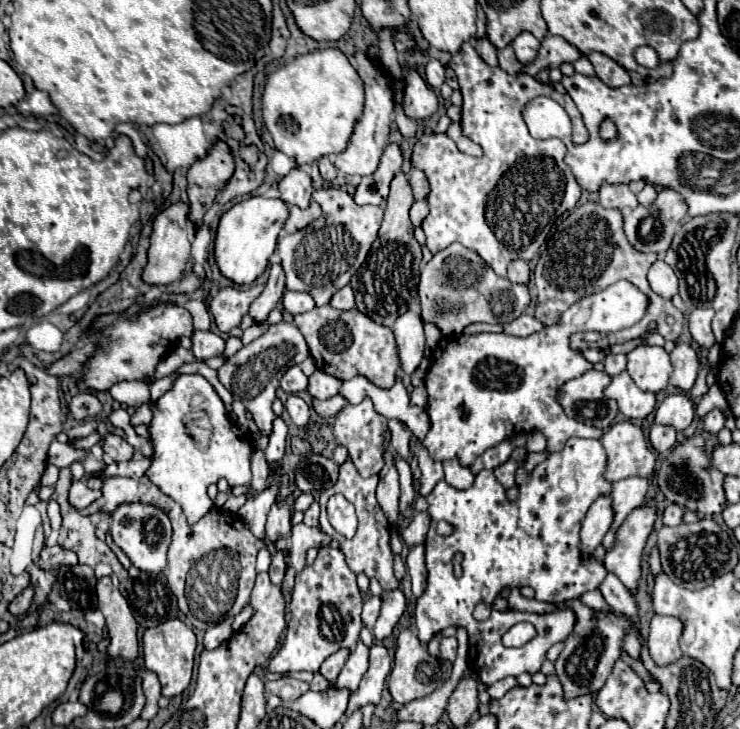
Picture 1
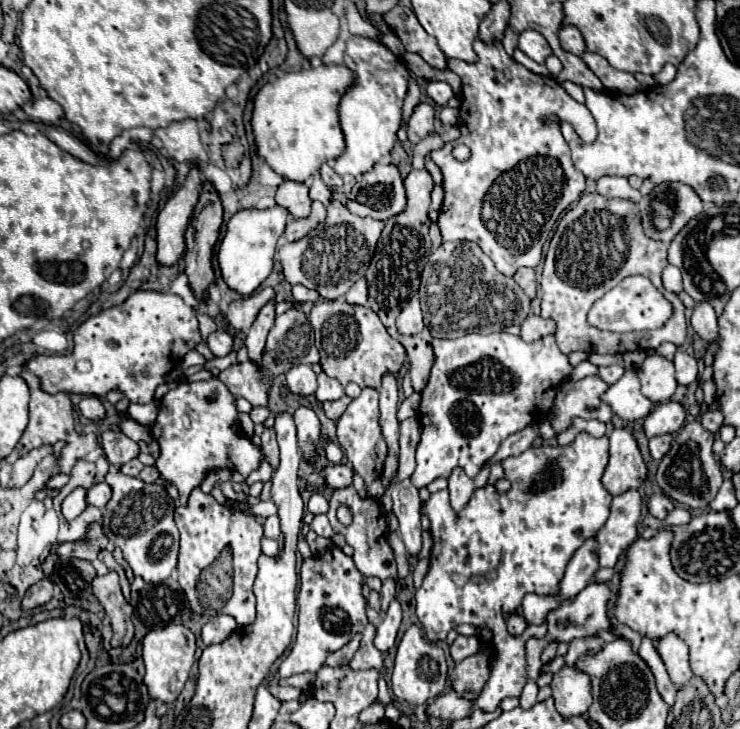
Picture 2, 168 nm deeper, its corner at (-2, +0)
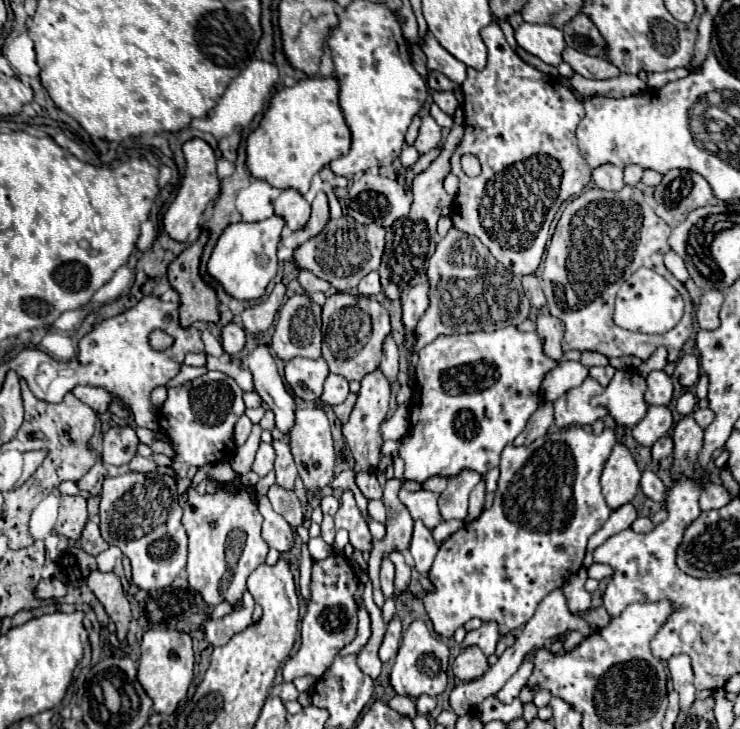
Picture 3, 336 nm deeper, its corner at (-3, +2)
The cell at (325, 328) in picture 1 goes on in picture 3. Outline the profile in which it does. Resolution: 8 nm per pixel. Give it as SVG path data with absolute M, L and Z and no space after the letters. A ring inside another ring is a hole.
M336 291L322 307L322 329L326 335L322 339L322 357L328 361L330 371L348 381L360 381L380 365L382 343L390 333L390 317L382 303L372 297Z

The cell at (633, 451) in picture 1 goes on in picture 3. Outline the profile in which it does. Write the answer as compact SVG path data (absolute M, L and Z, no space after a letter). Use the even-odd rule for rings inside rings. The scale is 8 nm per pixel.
M616 445L602 471L602 493L610 509L630 503L636 497L640 483L640 469L632 453L624 445Z

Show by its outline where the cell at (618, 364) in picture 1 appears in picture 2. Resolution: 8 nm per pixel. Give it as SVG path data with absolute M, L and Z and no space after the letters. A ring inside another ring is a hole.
M615 363L615 365L607 365L607 367L599 367L599 377L601 377L603 381L607 381L609 385L615 383L615 381L619 381L619 379L623 377L623 373L625 373L623 363Z

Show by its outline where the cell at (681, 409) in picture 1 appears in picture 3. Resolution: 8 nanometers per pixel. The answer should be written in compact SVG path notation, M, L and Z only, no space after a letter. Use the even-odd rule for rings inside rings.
M648 407L646 417L632 429L632 437L642 447L652 447L672 427L672 413L668 407Z

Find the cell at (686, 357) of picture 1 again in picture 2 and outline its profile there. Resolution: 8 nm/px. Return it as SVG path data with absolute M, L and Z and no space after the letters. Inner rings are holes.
M677 351L675 353L675 369L677 369L677 383L679 385L691 385L697 381L697 361L695 357L691 357L689 353L685 351Z

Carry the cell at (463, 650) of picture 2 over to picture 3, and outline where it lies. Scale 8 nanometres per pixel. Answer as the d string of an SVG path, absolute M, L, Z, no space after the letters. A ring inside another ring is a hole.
M486 621L482 623L480 629L474 629L466 635L462 647L468 647L468 645L478 645L484 655L492 655L496 651L496 643L500 641L500 631L498 631L498 625L494 621Z

